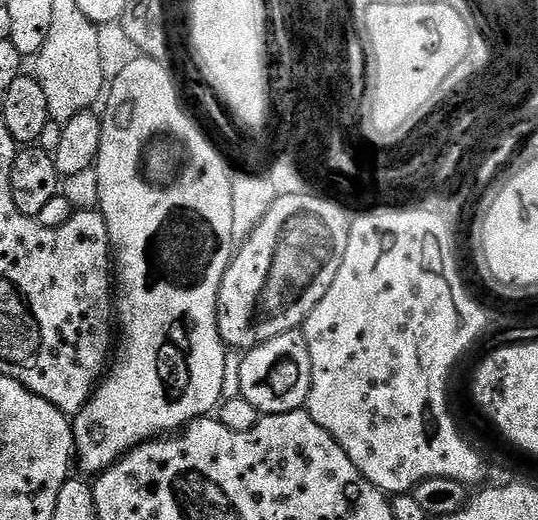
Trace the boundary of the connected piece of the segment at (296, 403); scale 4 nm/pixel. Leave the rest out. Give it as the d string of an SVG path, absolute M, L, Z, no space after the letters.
M304 332L275 335L275 339L267 339L267 343L248 350L242 356L239 367L241 396L262 415L290 413L308 402L312 370L311 351L307 351Z

